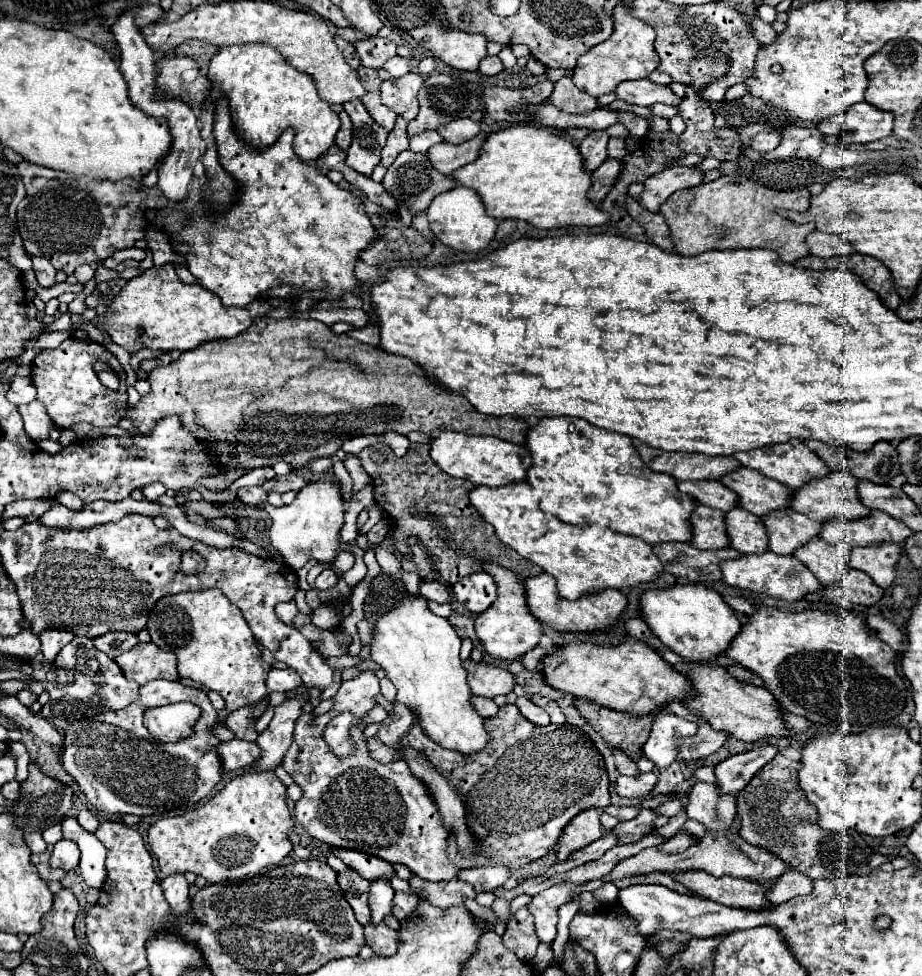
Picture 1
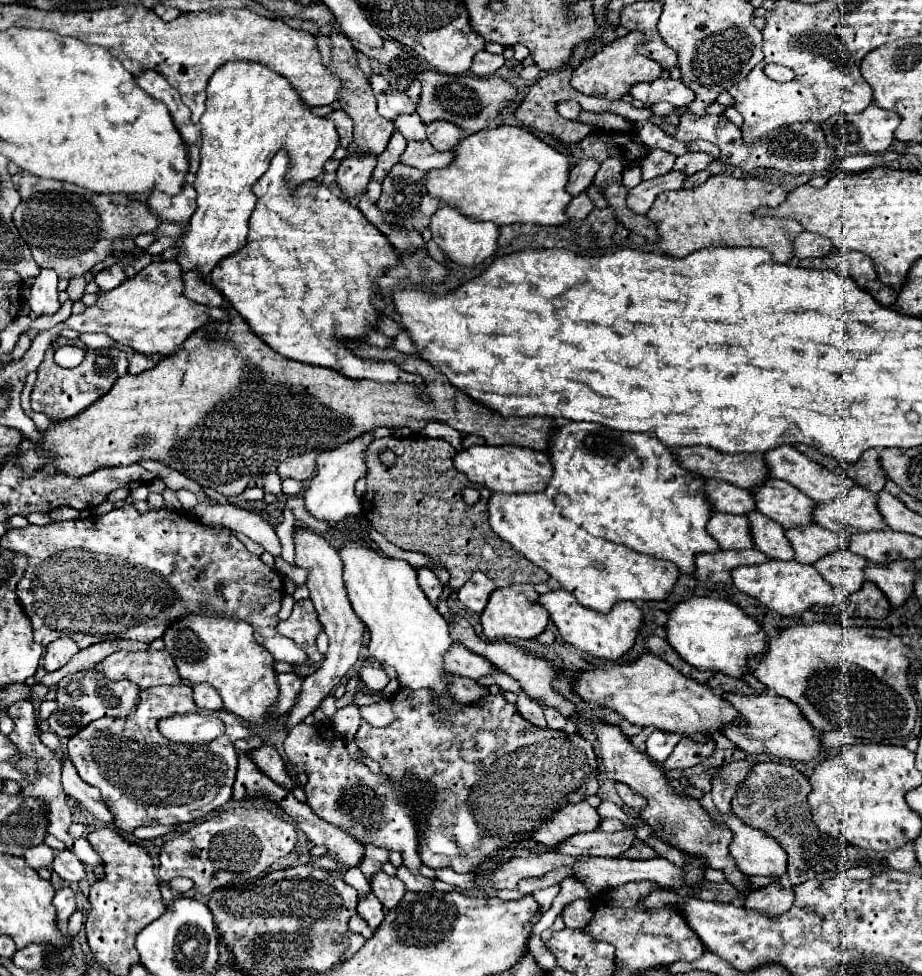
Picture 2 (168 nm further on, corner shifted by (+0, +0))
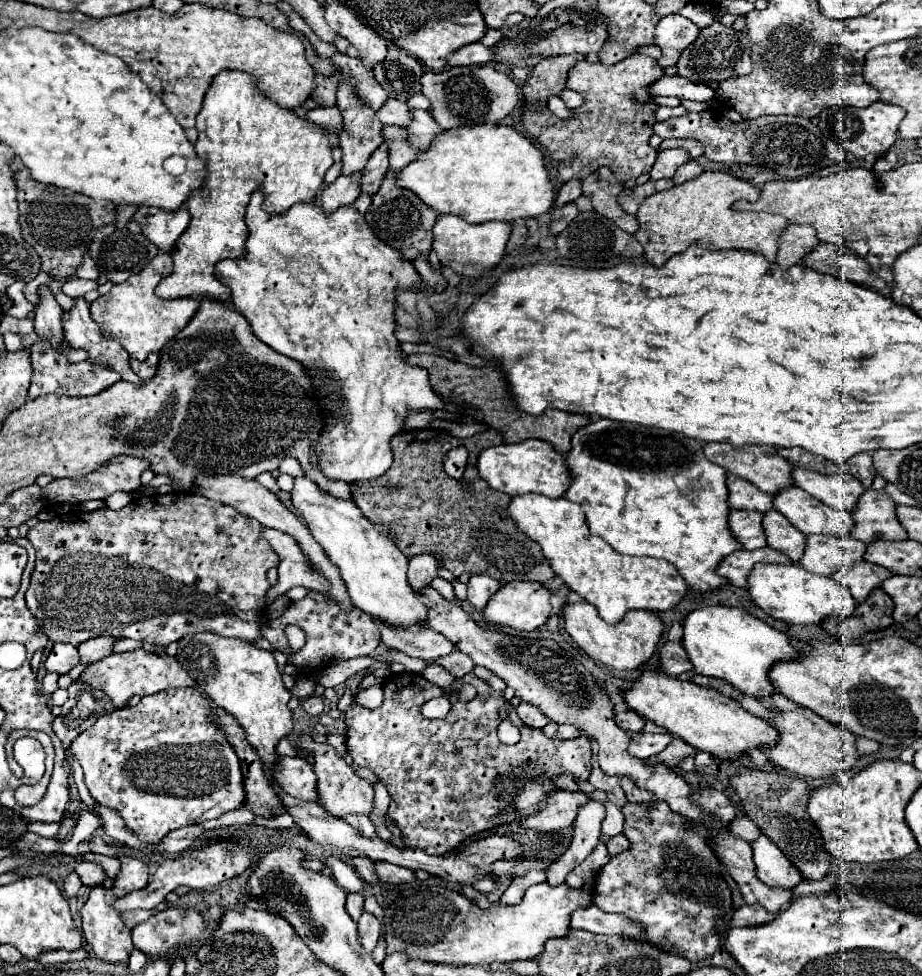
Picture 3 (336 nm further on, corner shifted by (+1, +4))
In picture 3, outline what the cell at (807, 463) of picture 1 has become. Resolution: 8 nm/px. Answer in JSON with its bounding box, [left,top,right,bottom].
[793,467,865,511]

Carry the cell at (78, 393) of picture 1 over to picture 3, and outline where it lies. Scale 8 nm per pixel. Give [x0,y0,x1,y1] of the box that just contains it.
[29,341,119,399]

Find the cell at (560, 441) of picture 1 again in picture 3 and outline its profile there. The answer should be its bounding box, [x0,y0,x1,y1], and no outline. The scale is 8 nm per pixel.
[565,419,743,591]

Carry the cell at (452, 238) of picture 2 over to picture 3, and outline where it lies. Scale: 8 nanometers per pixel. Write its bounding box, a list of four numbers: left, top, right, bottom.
[433,215,513,279]

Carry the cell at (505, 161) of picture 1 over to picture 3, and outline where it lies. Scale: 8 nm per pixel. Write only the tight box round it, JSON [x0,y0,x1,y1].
[397,125,555,223]

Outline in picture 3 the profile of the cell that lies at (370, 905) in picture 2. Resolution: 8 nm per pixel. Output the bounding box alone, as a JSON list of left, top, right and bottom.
[357,913,379,953]

